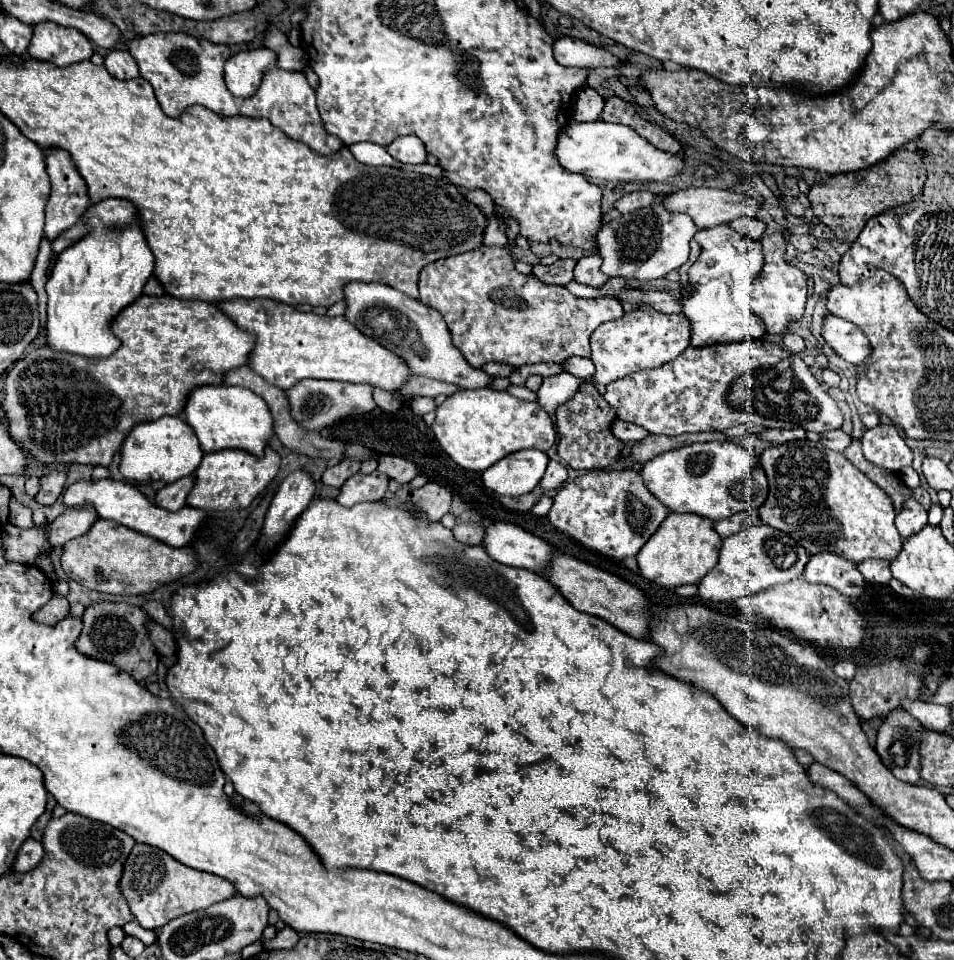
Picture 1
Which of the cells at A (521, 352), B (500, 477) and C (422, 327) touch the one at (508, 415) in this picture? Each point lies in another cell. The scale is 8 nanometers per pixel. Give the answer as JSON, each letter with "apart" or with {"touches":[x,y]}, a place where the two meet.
{"A":"apart","B":{"touches":[511,453]},"C":{"touches":[474,389]}}

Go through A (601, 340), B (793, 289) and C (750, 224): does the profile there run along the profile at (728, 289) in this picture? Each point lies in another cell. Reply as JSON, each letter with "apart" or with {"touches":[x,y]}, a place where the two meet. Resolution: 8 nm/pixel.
{"A":{"touches":[690,326]},"B":{"touches":[756,311]},"C":{"touches":[741,233]}}

